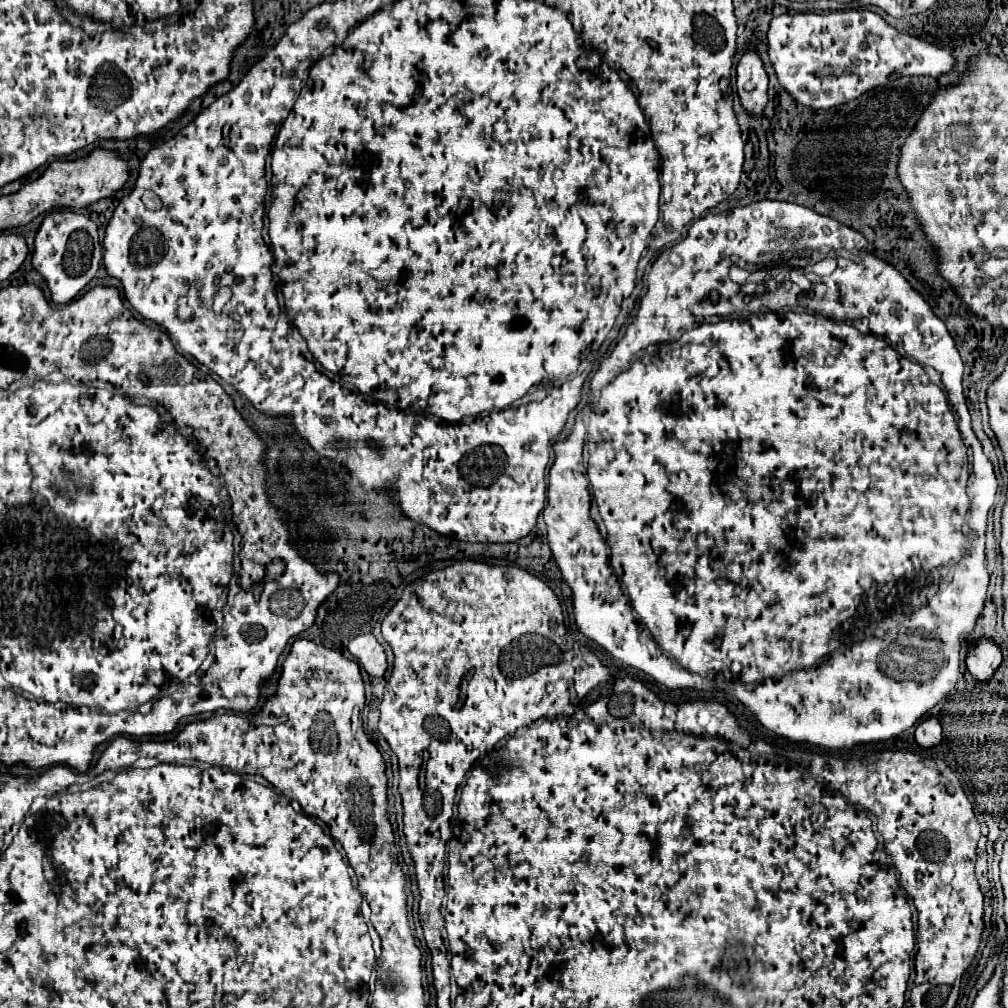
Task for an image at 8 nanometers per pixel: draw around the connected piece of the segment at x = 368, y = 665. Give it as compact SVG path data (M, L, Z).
M373 633L357 635L349 641L347 649L357 659L357 663L369 673L369 677L383 677L387 669L387 657L381 643L373 637Z

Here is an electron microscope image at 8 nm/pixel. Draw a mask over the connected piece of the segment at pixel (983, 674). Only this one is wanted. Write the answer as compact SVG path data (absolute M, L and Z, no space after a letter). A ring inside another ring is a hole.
M977 639L967 655L967 669L977 681L991 681L1001 665L1001 651L991 639Z

